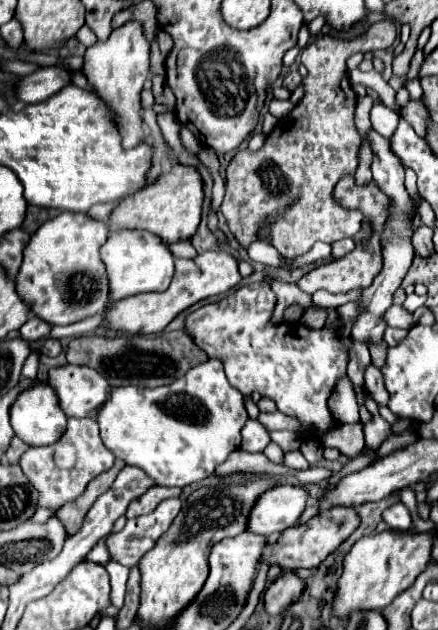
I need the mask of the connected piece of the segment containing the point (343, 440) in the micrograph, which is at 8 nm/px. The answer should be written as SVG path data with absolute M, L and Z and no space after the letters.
M361 422L357 424L341 424L339 428L333 428L329 434L323 436L321 440L323 446L337 448L343 456L355 458L363 452L363 428Z

